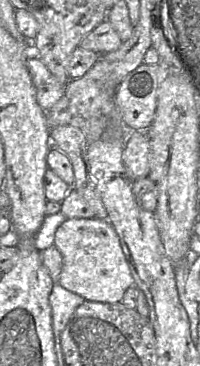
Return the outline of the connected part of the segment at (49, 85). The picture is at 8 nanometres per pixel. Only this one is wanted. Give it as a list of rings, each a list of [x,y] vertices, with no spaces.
[[[27,55],[25,64],[36,89],[37,102],[47,113],[64,95],[66,84],[53,76],[37,55]]]

